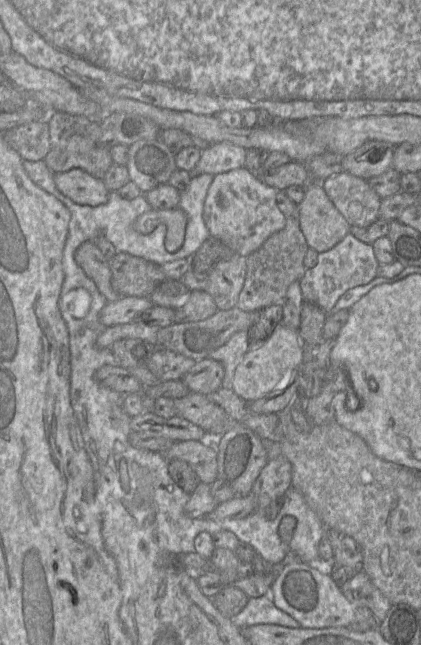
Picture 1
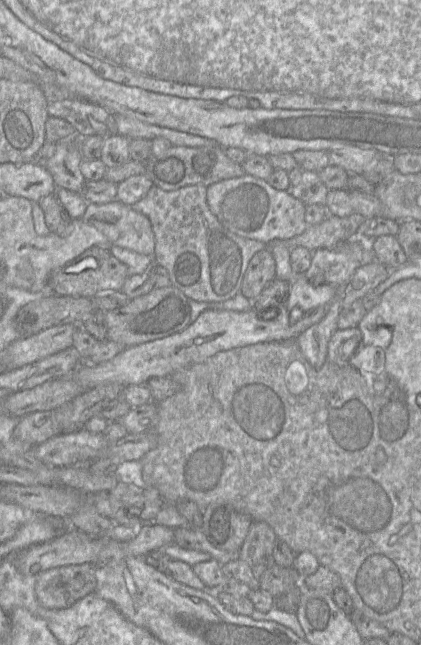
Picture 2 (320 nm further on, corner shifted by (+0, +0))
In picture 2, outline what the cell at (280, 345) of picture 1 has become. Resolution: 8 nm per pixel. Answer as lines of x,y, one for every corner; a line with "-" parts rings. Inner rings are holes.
297,275
291,281
289,296
284,303
288,311
298,307
305,314
314,311
318,307
327,306
339,295
342,287
334,287
329,284
314,286
305,277

